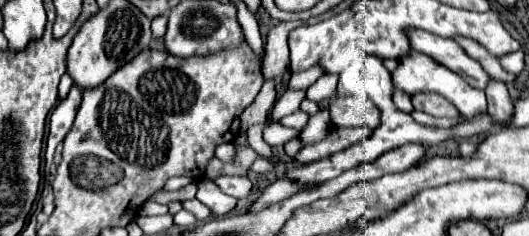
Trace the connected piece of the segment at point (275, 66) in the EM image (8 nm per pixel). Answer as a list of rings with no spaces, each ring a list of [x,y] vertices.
[[[286,21],[286,23],[278,23],[276,27],[272,27],[272,31],[268,33],[268,39],[266,39],[266,45],[264,45],[264,61],[262,61],[262,75],[264,75],[264,79],[274,79],[274,77],[278,77],[278,75],[282,75],[282,73],[286,73],[288,71],[288,35],[290,35],[290,31],[292,29],[296,29],[298,25],[302,25],[302,23],[298,23],[298,21]]]

